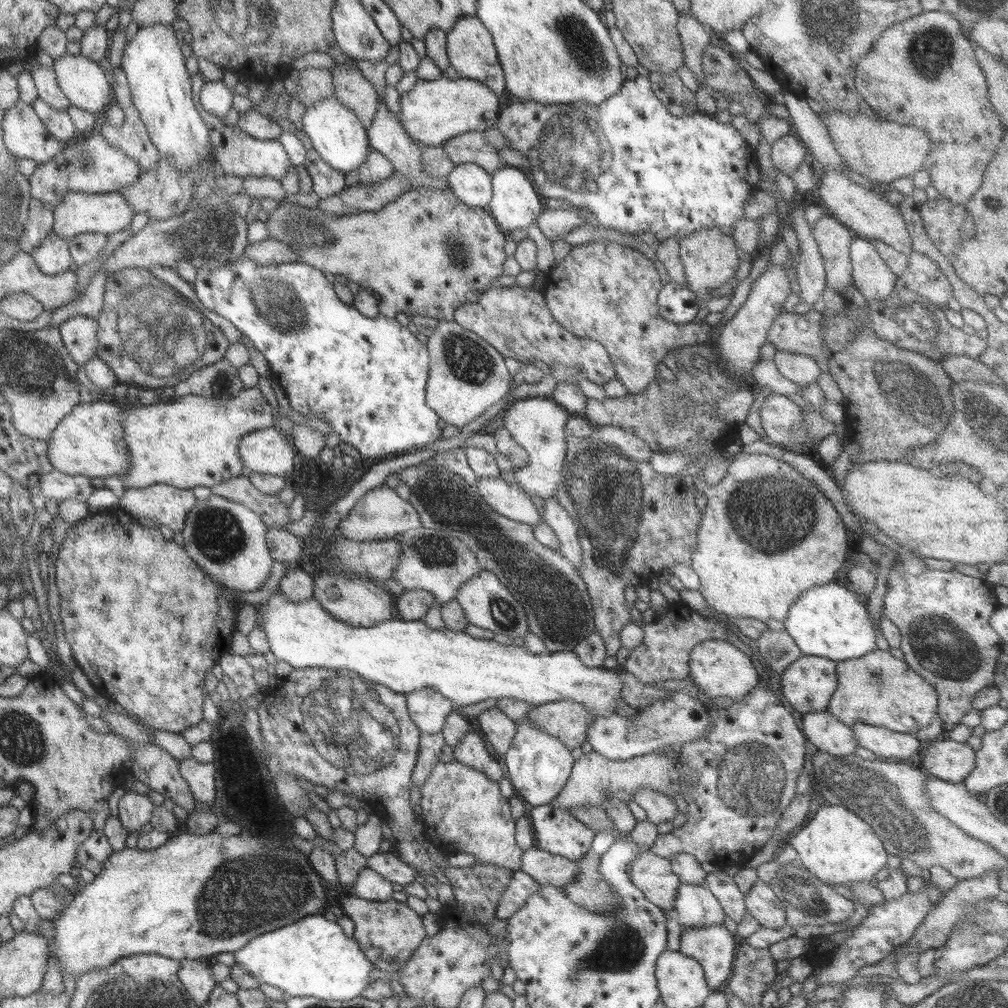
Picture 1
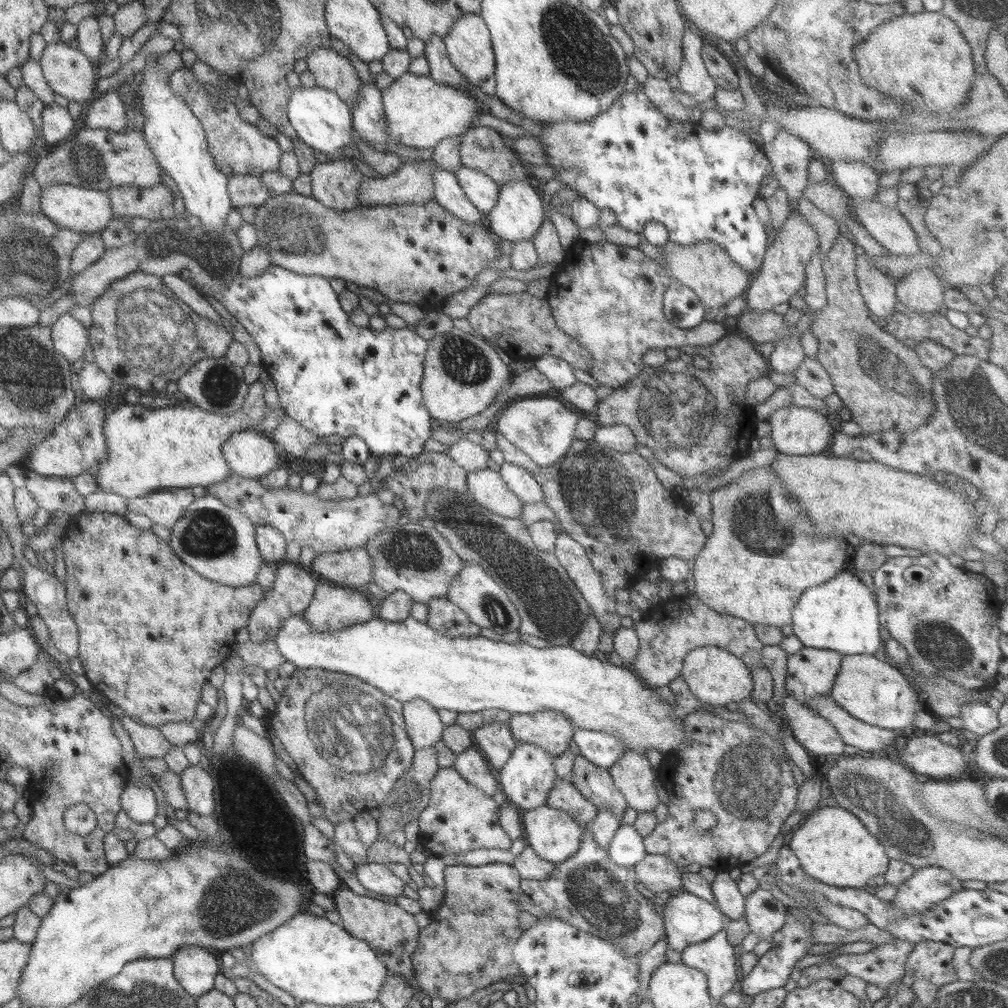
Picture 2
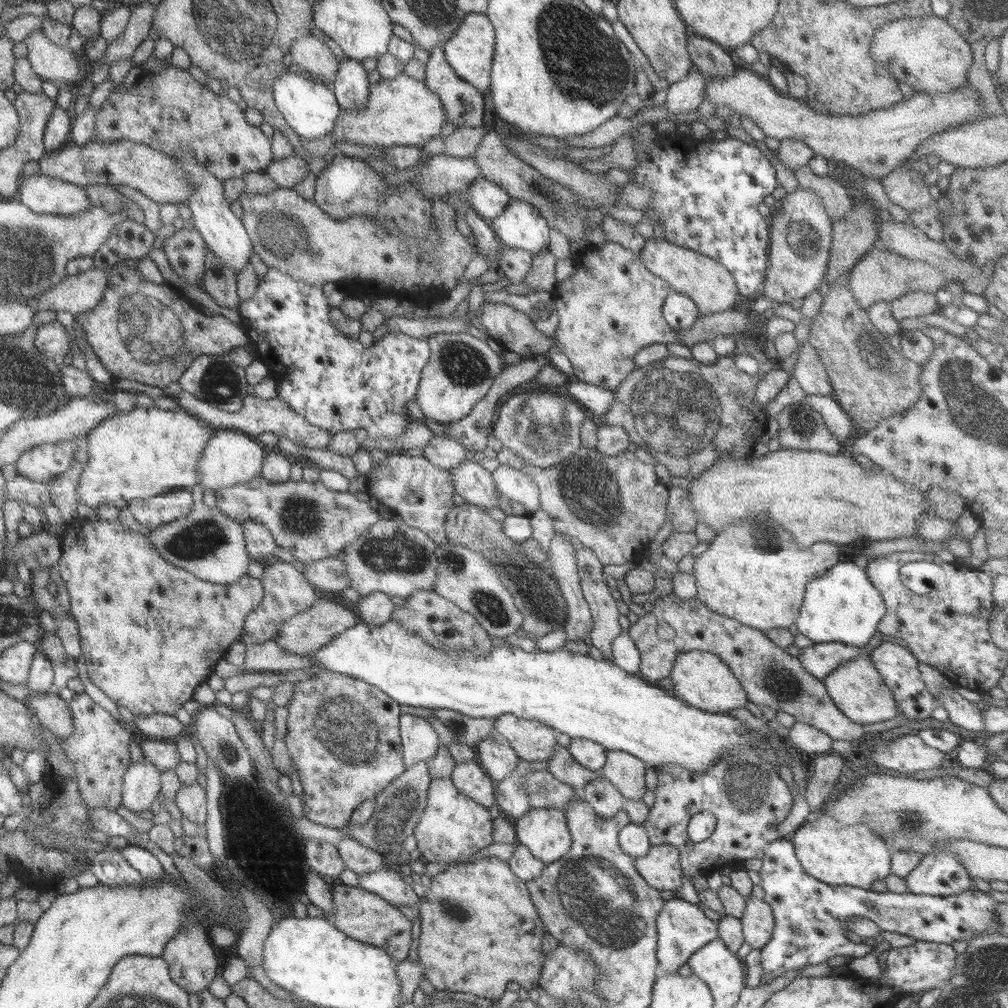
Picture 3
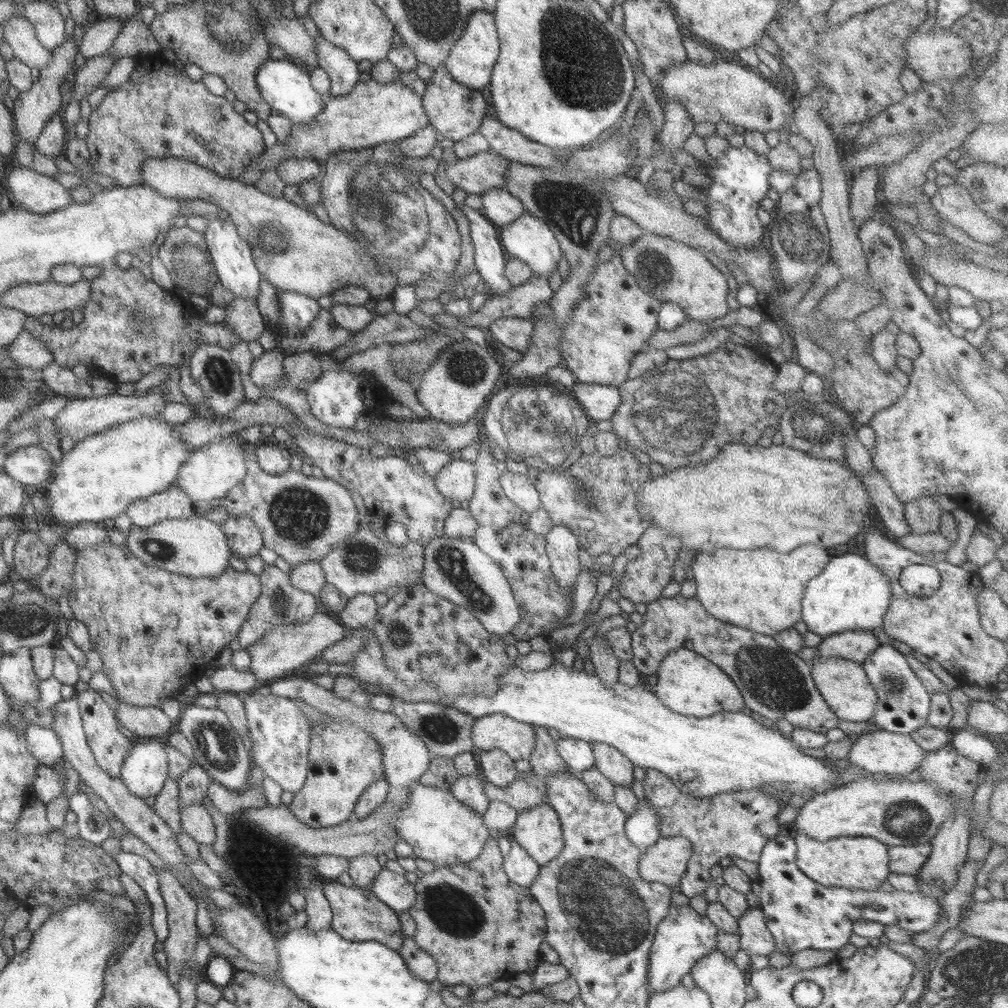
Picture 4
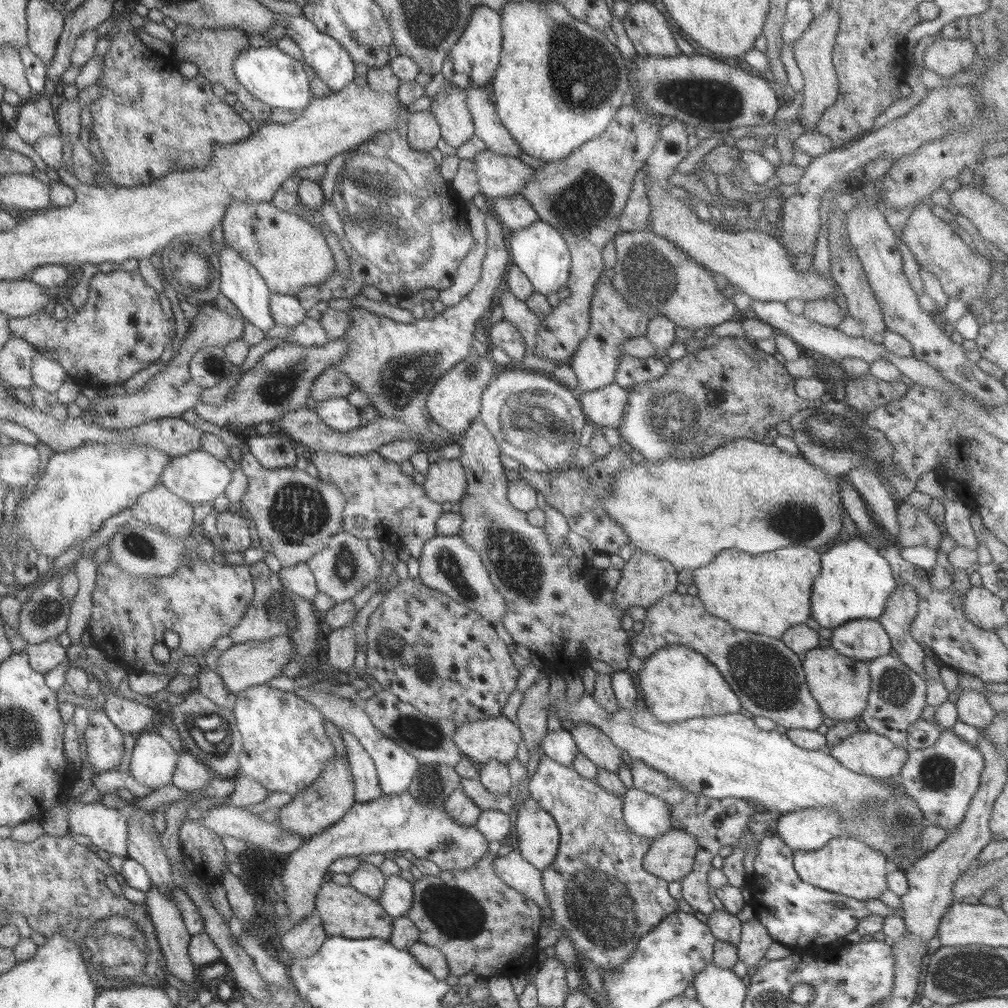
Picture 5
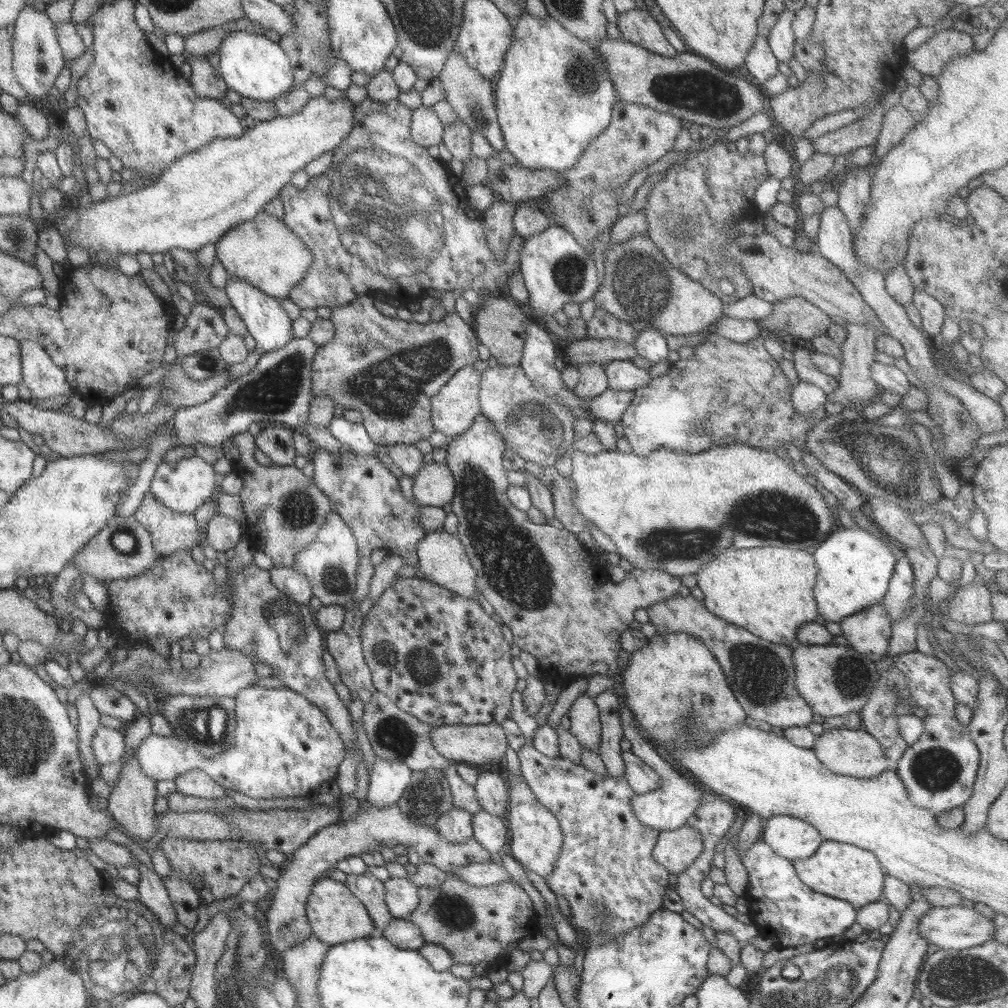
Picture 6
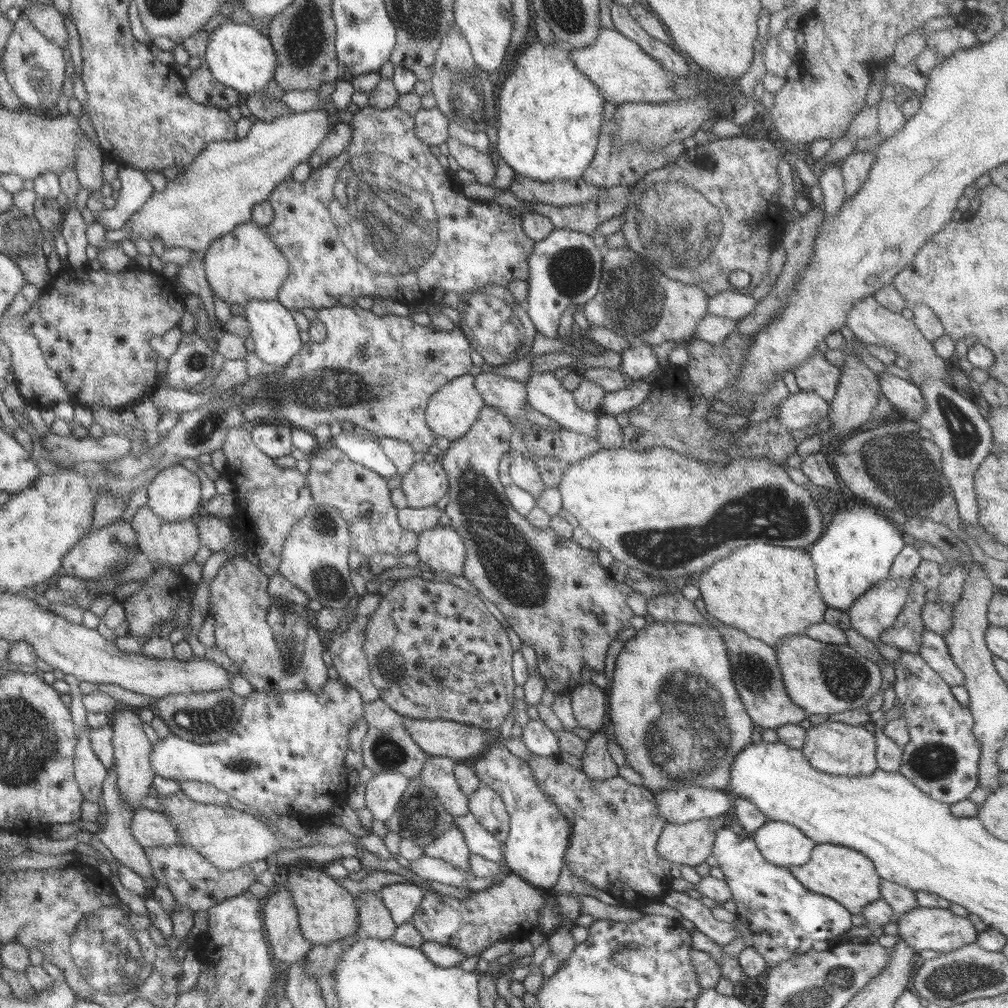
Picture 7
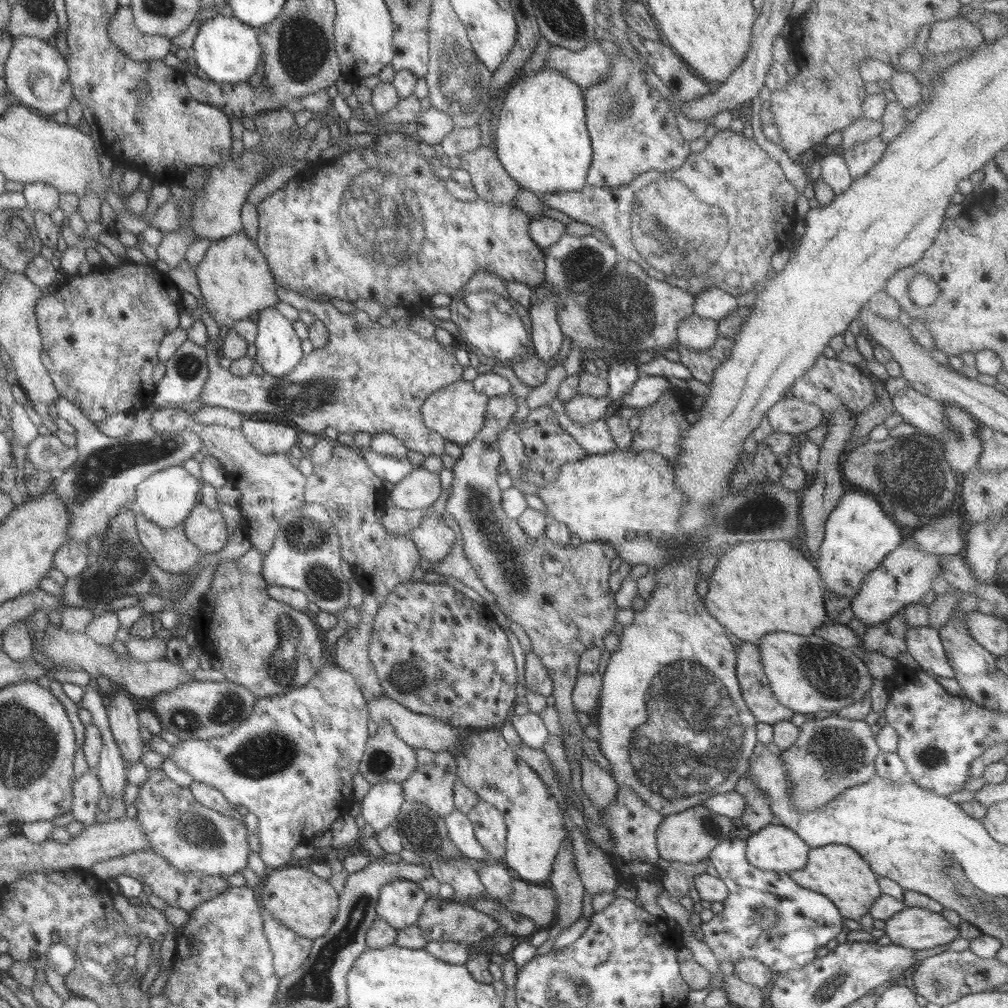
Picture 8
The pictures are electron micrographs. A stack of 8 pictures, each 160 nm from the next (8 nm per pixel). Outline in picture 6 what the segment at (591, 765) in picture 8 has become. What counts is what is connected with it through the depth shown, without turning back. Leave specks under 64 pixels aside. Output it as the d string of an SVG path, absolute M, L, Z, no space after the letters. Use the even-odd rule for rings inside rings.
M606 690L594 697L594 704L600 712L601 741L597 753L606 765L606 772L613 777L623 777L624 759L620 740L623 726L620 720L620 698L614 690Z

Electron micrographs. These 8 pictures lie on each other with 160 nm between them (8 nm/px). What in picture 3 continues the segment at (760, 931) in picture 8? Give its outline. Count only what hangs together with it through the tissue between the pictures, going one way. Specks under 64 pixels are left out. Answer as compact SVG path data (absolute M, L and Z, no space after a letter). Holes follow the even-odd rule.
M778 838L773 840L764 850L762 867L759 871L762 890L765 892L763 901L769 904L775 920L775 927L771 939L761 948L761 961L764 973L772 974L773 978L782 977L786 972L794 968L802 968L810 964L825 963L834 956L862 957L871 952L872 942L856 943L846 937L849 930L847 920L858 916L873 920L882 930L897 932L909 936L917 941L926 941L940 944L951 944L957 940L967 940L981 934L999 933L999 922L995 914L995 906L998 904L988 893L982 891L966 890L952 896L930 896L895 892L876 892L853 886L830 886L820 882L804 872L801 862L795 854L795 848L791 841Z

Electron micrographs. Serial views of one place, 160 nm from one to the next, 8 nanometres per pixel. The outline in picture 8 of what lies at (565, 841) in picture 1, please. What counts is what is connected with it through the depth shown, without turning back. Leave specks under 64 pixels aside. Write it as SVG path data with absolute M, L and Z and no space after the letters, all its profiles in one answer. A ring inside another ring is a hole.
M498 728L482 729L463 736L461 746L454 755L457 779L475 792L479 800L503 813L507 840L502 863L518 879L549 885L554 859L569 833L565 827L566 814L549 786L515 753Z

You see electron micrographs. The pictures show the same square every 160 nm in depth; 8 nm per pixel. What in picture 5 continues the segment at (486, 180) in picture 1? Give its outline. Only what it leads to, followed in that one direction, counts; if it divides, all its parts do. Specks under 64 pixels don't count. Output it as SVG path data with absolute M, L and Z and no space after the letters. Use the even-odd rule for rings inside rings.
M521 194L492 199L490 211L512 231L518 231L540 220L534 207Z

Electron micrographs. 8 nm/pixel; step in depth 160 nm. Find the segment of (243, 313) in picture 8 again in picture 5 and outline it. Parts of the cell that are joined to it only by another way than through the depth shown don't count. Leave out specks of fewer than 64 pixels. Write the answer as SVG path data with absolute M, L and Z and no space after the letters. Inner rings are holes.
M235 200L225 213L222 224L224 242L228 243L228 247L236 251L244 260L255 265L260 276L270 286L271 292L296 297L303 288L313 287L324 282L336 269L334 257L328 248L323 232L317 226L312 227L312 224L308 224L308 221L297 215L295 211L284 212L283 209L276 208L276 205L271 202L251 204L251 202Z

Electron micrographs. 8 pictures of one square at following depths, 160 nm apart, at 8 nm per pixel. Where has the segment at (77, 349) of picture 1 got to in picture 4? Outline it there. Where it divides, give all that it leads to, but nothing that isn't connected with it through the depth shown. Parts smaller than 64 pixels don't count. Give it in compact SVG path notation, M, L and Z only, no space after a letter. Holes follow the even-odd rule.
M23 331L9 346L9 358L17 366L29 366L29 368L43 369L50 363L54 363L54 357L45 344L28 331Z

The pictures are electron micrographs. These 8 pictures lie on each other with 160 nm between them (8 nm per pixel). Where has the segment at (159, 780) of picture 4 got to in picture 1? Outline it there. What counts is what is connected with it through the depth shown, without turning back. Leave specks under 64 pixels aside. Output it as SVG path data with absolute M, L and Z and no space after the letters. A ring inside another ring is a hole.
M133 790L122 792L117 805L119 806L117 817L130 833L151 822L154 815L155 806L148 795Z

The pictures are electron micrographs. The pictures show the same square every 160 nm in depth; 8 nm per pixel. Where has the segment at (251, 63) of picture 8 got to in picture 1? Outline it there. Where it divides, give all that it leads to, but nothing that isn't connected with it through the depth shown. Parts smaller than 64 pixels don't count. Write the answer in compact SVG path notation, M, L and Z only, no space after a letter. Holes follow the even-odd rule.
M326 98L326 100L320 100L314 106L306 108L306 112L302 116L302 129L312 141L316 153L332 168L345 175L358 170L360 164L367 160L368 152L371 151L366 126L359 120L356 113L336 98Z

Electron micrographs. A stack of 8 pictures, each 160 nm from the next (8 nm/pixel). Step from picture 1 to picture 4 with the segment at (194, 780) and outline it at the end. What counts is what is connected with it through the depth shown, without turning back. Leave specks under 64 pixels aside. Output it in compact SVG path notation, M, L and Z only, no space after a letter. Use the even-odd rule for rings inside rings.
M202 803L182 806L180 816L181 828L192 840L195 840L199 845L207 844L208 846L215 842L216 831L212 817Z

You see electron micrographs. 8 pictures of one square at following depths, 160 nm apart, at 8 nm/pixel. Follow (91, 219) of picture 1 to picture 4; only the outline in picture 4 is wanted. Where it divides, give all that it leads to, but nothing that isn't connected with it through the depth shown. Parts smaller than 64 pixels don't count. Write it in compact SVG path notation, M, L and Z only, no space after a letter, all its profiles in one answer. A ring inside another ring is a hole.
M18 166L14 168L1 184L1 188L6 193L11 204L21 208L28 209L33 213L46 214L52 211L65 209L73 203L70 189L66 189L59 184L55 178L45 176L42 173L35 172L31 168Z

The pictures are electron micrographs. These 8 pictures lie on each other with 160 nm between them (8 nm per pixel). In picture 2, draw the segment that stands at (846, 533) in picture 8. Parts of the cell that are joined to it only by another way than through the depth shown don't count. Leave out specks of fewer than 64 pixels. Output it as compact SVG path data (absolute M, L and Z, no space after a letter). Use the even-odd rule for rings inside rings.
M843 570L825 584L802 594L792 610L793 634L803 647L832 650L844 655L872 656L882 646L879 607L867 582L852 571Z

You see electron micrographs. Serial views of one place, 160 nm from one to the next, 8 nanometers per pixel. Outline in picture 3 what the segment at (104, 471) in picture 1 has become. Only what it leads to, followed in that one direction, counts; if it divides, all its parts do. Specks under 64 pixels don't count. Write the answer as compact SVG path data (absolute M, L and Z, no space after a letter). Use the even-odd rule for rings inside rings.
M75 438L70 442L44 444L28 449L15 462L17 474L36 482L47 482L71 467L73 452L84 438Z

